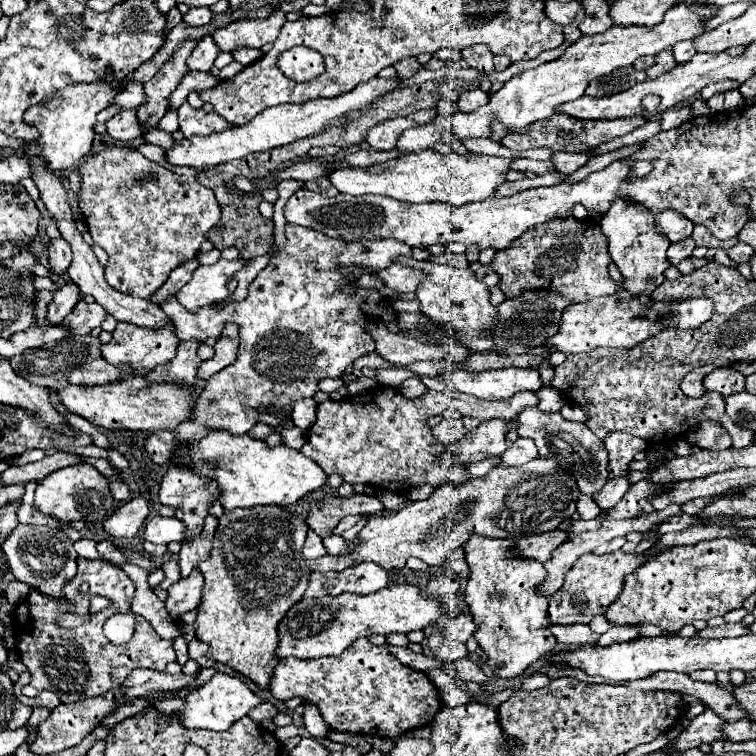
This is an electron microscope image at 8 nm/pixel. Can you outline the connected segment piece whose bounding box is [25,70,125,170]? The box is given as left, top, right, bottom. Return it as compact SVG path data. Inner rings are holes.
M109 70L105 74L105 80L97 80L97 84L73 84L73 86L69 84L69 88L55 92L51 98L41 100L39 104L33 104L25 112L25 122L37 126L41 132L39 142L43 146L43 156L51 170L71 168L83 156L89 154L93 136L95 136L95 132L93 132L93 126L97 122L95 116L115 102L115 96L119 94L117 88L121 88L121 84L125 84L125 80L117 80L113 76L113 72ZM53 98L59 98L61 104L51 112L45 104L47 104L47 100L53 100Z

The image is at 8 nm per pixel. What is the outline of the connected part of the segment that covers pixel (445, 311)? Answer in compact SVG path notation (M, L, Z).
M401 256L395 260L395 264L411 266L425 272L425 280L421 280L415 298L419 300L421 310L427 316L431 316L435 322L449 322L459 332L461 344L465 344L473 352L491 352L493 338L489 330L493 328L497 308L489 302L489 288L475 278L471 268L455 268L429 260L415 260L411 256Z

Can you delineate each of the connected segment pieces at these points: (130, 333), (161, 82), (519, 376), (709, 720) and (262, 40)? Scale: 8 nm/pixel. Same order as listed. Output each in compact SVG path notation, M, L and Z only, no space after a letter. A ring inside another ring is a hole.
M119 322L117 328L113 330L111 342L101 346L101 356L113 366L129 366L131 368L129 376L147 376L155 366L173 360L173 356L177 354L177 344L179 338L171 326L159 330L147 330L147 328L135 328L131 324Z
M185 40L171 56L171 60L167 60L161 66L161 72L157 72L157 76L153 76L153 80L145 84L147 102L137 108L137 118L145 126L145 132L153 130L167 112L167 96L177 88L181 78L189 72L189 68L185 68L185 60L189 58L197 42L199 40Z
M451 368L441 376L453 382L459 392L483 400L501 400L501 398L511 398L521 390L537 392L543 388L537 368L501 368L501 370L485 370L485 372Z
M705 708L703 714L693 718L689 726L665 746L665 750L675 750L675 754L683 754L689 748L699 748L703 742L711 744L715 740L721 740L721 726L723 720L713 710Z
M275 12L265 20L237 20L213 32L213 42L221 52L235 52L237 48L261 48L277 38L283 24L285 12Z

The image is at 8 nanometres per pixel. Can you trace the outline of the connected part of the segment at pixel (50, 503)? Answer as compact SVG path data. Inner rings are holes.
M75 464L69 468L59 468L57 472L51 472L43 480L39 480L33 504L35 510L59 522L71 522L71 520L97 522L97 520L105 520L103 516L109 516L115 510L115 500L107 488L105 476L97 472L91 464Z

